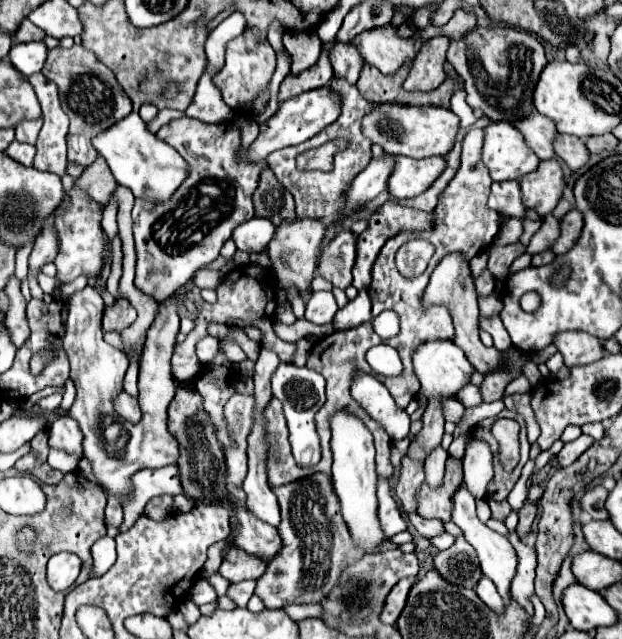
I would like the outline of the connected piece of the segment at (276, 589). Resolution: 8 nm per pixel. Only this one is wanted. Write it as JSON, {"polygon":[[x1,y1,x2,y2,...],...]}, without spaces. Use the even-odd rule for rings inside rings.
{"polygon":[[314,473,292,485,272,489,280,503,282,551,268,563,264,575,256,581,256,595,268,609,282,609,290,603,320,603,334,587,338,575,364,551,354,543,340,513,340,501,334,493,332,479,326,473]]}

